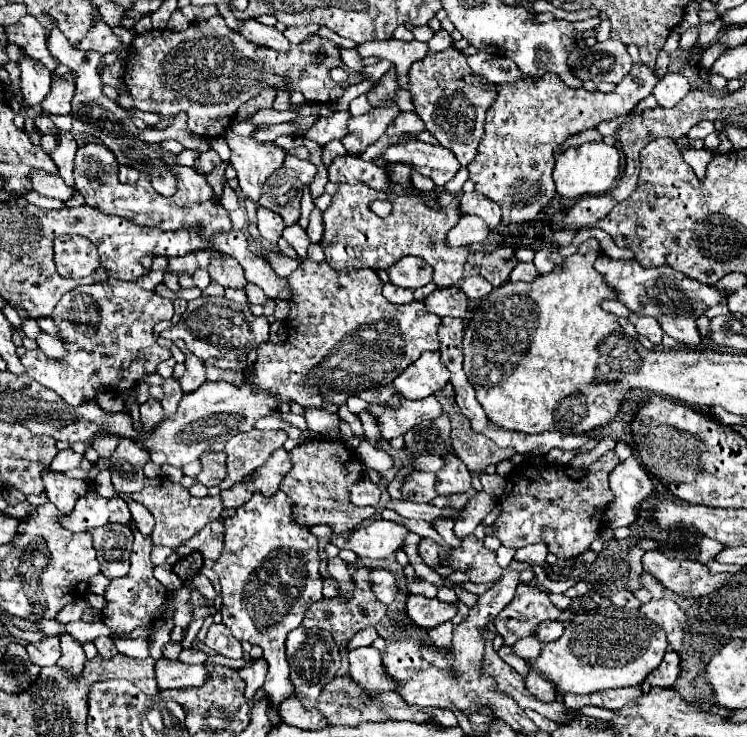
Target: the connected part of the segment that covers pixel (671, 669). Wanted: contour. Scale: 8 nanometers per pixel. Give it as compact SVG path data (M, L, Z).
M666 651L662 663L650 675L646 675L646 679L642 683L642 691L648 693L652 687L672 687L678 679L678 673L680 673L678 663L680 663L678 653Z

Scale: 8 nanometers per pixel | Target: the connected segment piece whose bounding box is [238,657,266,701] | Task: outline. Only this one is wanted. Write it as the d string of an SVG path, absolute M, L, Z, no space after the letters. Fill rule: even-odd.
M264 657L254 659L248 667L238 669L238 673L240 673L240 677L242 677L244 683L246 683L244 695L246 695L248 701L252 701L254 695L258 693L258 689L260 689L262 683L264 683L264 677L266 677L266 659L264 659Z

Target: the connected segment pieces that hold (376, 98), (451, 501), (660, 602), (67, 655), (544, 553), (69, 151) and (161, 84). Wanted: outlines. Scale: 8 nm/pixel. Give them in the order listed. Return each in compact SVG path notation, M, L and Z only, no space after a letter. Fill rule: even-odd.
M396 67L388 69L380 81L376 81L376 85L368 91L368 101L372 105L378 105L382 99L386 97L396 97L396 89L398 89L398 81L396 81Z
M470 489L468 493L438 495L438 499L434 499L434 503L432 503L432 505L436 505L436 507L454 507L454 509L462 509L462 507L468 503L468 499L470 499L472 495L476 495L476 491L474 491L474 489Z
M668 597L652 599L648 603L640 605L640 613L644 613L648 619L656 621L666 629L670 649L680 651L682 649L682 633L686 627L686 613Z
M60 633L58 637L62 643L62 657L58 659L56 665L64 667L72 675L78 675L78 671L82 671L82 663L86 661L86 655L84 655L80 641L76 641L70 633Z
M536 543L536 545L526 545L522 549L516 549L514 561L518 563L528 563L528 565L540 565L544 569L548 569L546 565L546 557L548 557L548 545L546 543Z
M58 129L58 149L52 153L54 163L58 165L58 175L64 179L64 183L72 189L74 197L78 197L78 189L74 185L74 155L78 145L70 131Z
M214 15L206 21L194 21L186 31L158 31L152 29L148 33L136 35L134 39L134 53L126 61L126 87L134 97L134 107L138 111L152 111L160 113L162 117L176 115L180 111L188 113L188 127L190 131L204 135L204 137L220 137L226 133L226 127L234 119L238 107L246 103L250 97L258 95L264 87L284 87L286 83L282 77L290 79L290 89L300 91L306 101L310 103L334 103L348 85L360 83L362 75L358 71L348 69L338 53L338 47L328 39L308 37L306 43L290 45L290 55L278 55L268 47L258 47L248 39L242 39L240 33L234 33L226 27L222 15ZM342 67L348 73L346 83L334 83L328 77L328 69Z

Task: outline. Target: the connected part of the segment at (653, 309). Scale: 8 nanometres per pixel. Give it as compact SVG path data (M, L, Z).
M602 257L600 261L596 261L594 267L604 275L610 287L618 287L618 295L622 295L620 301L632 313L654 317L666 335L670 335L672 339L676 339L678 343L694 351L702 351L702 341L704 341L696 325L696 319L704 315L708 307L728 301L726 291L720 291L710 285L702 285L700 281L672 267L642 267L636 261L616 261L608 257Z

